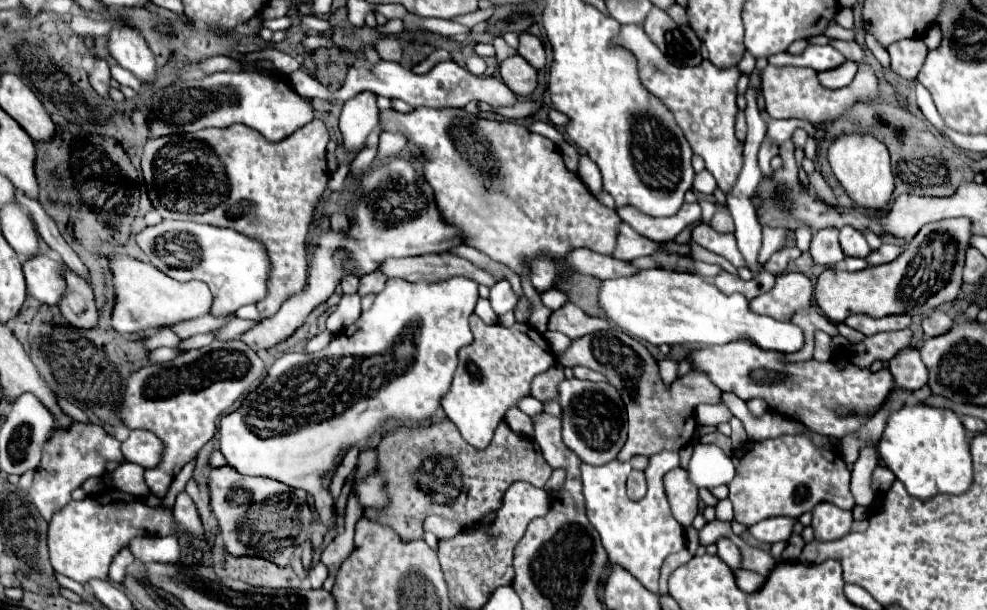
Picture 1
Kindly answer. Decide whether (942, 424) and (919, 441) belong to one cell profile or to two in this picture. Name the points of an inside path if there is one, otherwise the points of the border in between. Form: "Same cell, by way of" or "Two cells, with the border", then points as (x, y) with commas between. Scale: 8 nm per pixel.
Same cell, by way of (929, 429)

